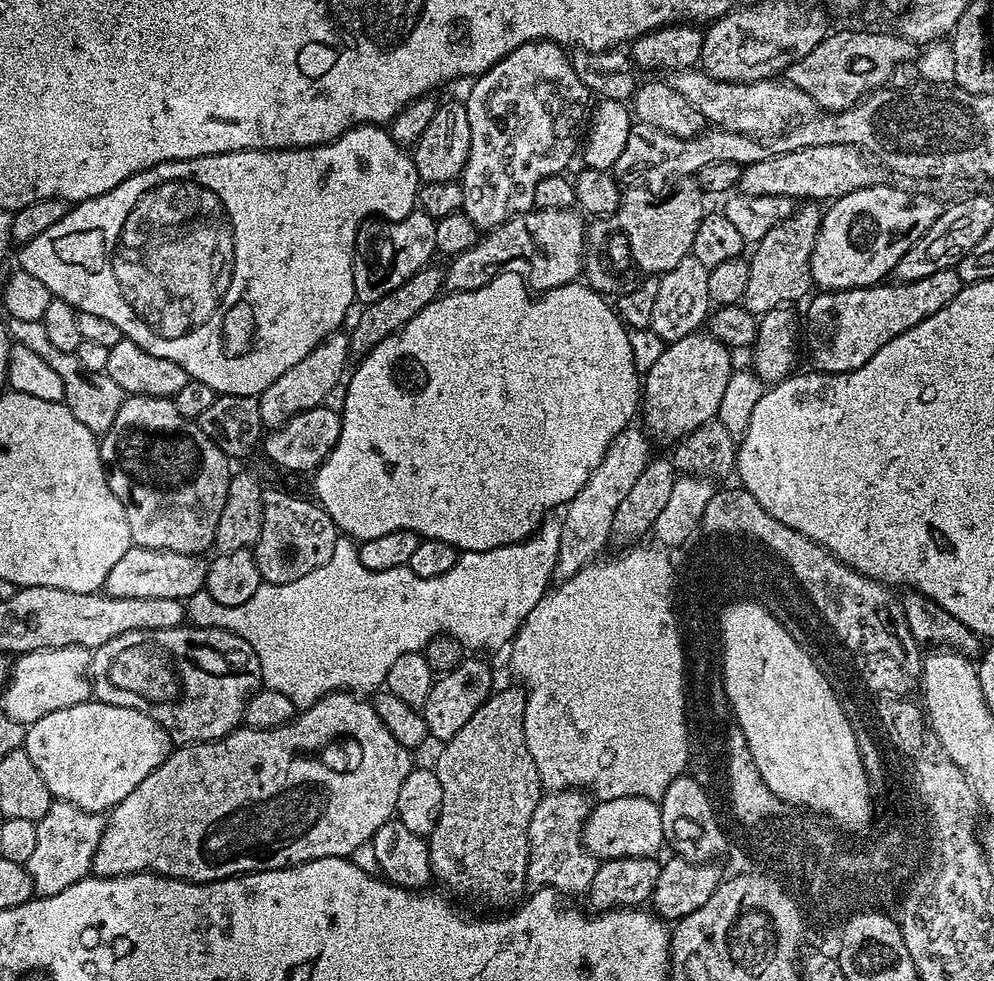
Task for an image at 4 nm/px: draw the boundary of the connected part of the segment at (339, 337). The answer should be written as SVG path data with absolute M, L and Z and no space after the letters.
M340 330L333 332L317 348L310 350L310 354L302 358L302 362L290 366L290 370L286 370L282 378L270 382L270 386L266 386L266 390L260 393L260 417L265 429L279 429L299 412L322 405L326 394L336 383L345 379L344 363L350 360L350 340L342 333Z

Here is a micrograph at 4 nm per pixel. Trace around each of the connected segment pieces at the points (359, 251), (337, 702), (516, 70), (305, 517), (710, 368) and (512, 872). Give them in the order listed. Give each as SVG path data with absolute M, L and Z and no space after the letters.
M414 210L410 214L401 216L399 220L385 220L383 218L369 218L360 223L356 231L356 245L352 255L352 273L354 274L354 290L356 300L361 305L378 302L378 298L386 298L390 290L398 290L418 270L429 267L431 256L437 255L436 243L434 242L434 230L436 221L430 218L430 214Z
M331 692L329 696L323 696L318 702L311 704L309 708L303 709L303 711L297 714L286 726L278 726L274 730L250 730L249 728L240 726L237 727L235 732L229 732L227 736L223 736L220 740L209 740L207 744L186 744L177 747L166 758L166 762L162 762L162 766L158 766L158 770L154 770L154 774L150 774L150 778L138 782L138 790L133 790L130 794L126 794L126 798L122 798L122 802L118 802L118 806L111 809L110 815L107 817L104 825L102 842L98 846L98 850L92 859L92 872L97 876L129 876L135 872L153 872L156 876L169 876L175 880L189 880L191 884L205 884L206 882L214 882L215 880L225 880L231 876L247 876L249 872L265 872L266 870L278 870L279 868L293 868L299 864L305 864L311 860L326 858L327 856L351 857L353 855L351 852L358 851L363 844L365 847L365 845L371 841L372 836L378 828L393 819L396 803L398 802L398 792L402 787L402 782L406 781L406 776L414 769L412 756L413 753L409 751L409 749L401 746L394 736L382 726L382 720L378 718L378 714L372 709L371 703L369 703L367 699L350 692Z
M532 40L518 46L490 70L475 77L471 84L472 89L463 101L466 118L470 118L470 154L462 177L462 210L476 228L487 230L498 227L519 212L529 211L534 205L538 182L565 171L572 155L578 152L578 137L590 108L590 93L582 78L574 74L569 53L550 40Z
M267 489L262 502L262 530L254 549L260 579L266 584L285 584L303 578L310 570L326 566L334 554L338 529L330 514L315 499L303 500L278 489Z
M695 332L667 345L642 380L642 416L653 436L677 440L715 419L734 365L731 351L704 332Z
M523 687L493 691L482 706L474 710L470 722L466 722L454 738L443 741L441 748L444 749L437 754L434 764L442 786L442 806L437 824L427 837L432 875L449 888L447 891L453 897L481 900L496 908L492 910L511 909L525 895L528 881L527 830L531 815L541 800L542 785L538 766L534 766L534 758L530 758L530 750L526 746L525 714L526 693Z

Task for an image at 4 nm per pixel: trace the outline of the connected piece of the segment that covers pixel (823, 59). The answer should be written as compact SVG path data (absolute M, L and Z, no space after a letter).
M892 31L893 33L835 32L825 36L822 42L818 42L818 46L814 46L814 50L810 50L810 54L806 54L806 58L798 58L798 62L791 64L786 73L787 83L798 86L798 90L802 90L802 94L810 94L813 105L828 114L844 112L848 108L853 108L865 96L880 91L889 83L894 68L900 62L915 61L918 56L918 46L913 40L907 40L905 36L901 36L895 31Z

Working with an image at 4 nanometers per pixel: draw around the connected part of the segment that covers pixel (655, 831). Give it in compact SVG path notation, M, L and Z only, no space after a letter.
M631 796L630 798L626 798L625 800L622 801L618 800L599 801L599 803L597 803L595 807L591 809L591 812L588 816L588 820L584 824L583 838L584 838L584 851L596 857L597 861L600 862L603 862L605 860L613 860L614 858L657 857L658 856L657 853L661 849L663 850L663 848L665 847L664 835L662 834L662 818L659 803L657 801L642 798L641 796Z

